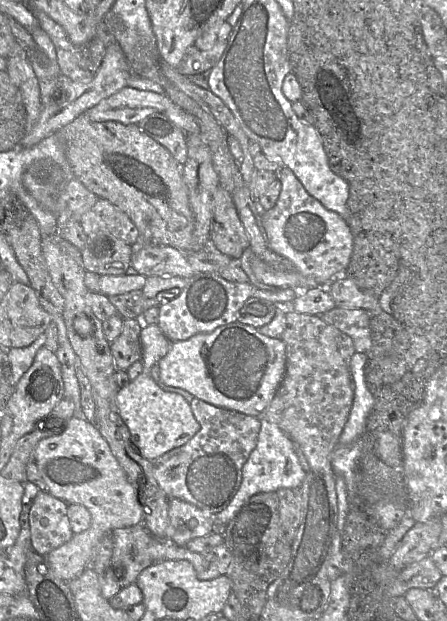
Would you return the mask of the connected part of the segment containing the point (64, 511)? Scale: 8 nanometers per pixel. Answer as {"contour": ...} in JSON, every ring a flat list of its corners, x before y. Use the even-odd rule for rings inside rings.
{"contour":[[40,491,29,512,32,550,46,556,74,535,68,518,68,503]]}

